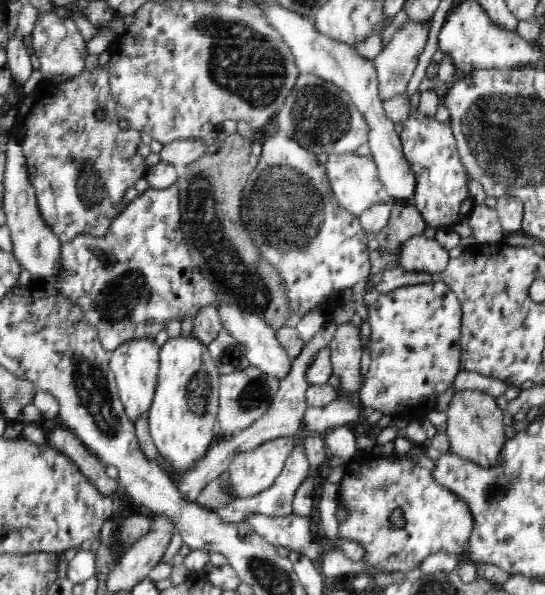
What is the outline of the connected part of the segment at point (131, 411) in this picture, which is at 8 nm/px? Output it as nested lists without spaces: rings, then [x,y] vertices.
[[[138,337],[124,341],[110,352],[110,369],[115,375],[119,397],[133,423],[140,415],[148,414],[153,403],[159,374],[159,351],[155,339]]]

